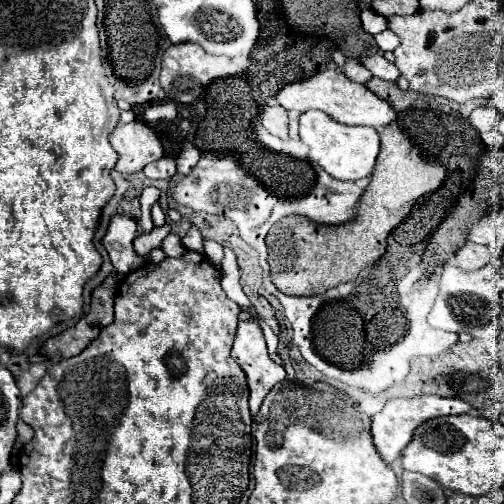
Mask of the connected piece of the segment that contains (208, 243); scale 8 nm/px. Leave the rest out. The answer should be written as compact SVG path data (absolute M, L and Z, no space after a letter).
M204 240L204 252L206 252L206 258L210 260L210 264L214 268L220 268L220 262L224 258L224 250L218 242L212 242L212 240Z

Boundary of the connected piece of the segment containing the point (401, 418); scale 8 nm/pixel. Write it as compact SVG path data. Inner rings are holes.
M418 396L418 398L398 398L398 400L390 400L374 418L370 424L370 434L372 434L372 444L376 448L376 452L380 454L380 458L384 462L392 462L400 456L400 452L406 448L406 444L412 440L414 430L432 418L440 418L440 416L450 416L450 414L466 414L470 412L472 406L456 400L456 398L442 398L442 396Z

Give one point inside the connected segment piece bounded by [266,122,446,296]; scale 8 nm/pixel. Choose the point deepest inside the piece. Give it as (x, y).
(305, 260)

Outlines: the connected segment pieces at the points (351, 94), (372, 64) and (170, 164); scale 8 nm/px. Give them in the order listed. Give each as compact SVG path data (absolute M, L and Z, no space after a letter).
M324 68L324 70L320 70L318 74L314 74L308 80L284 86L278 92L278 104L284 106L286 110L298 110L298 112L306 112L310 108L316 108L316 110L326 112L336 122L348 124L348 126L384 128L392 120L398 118L398 112L394 110L394 106L390 102L386 102L384 98L370 92L364 84L356 84L350 78L346 78L344 74L334 72L332 68Z
M374 54L374 56L368 56L364 60L360 60L376 78L382 78L382 80L390 80L390 82L396 82L402 74L400 70L396 68L396 64L388 62L384 56L380 54Z
M164 158L160 162L148 164L142 172L152 180L168 180L176 174L176 162L174 162L174 158Z

